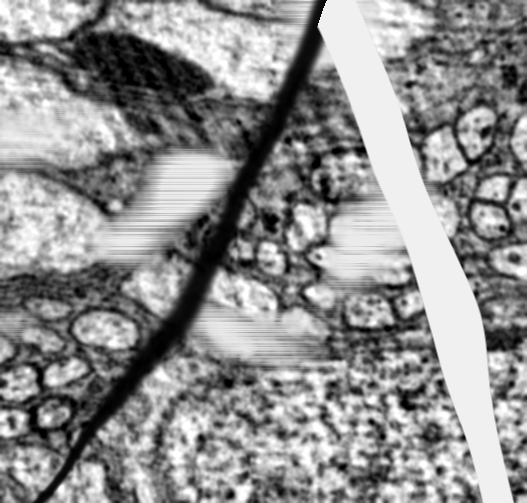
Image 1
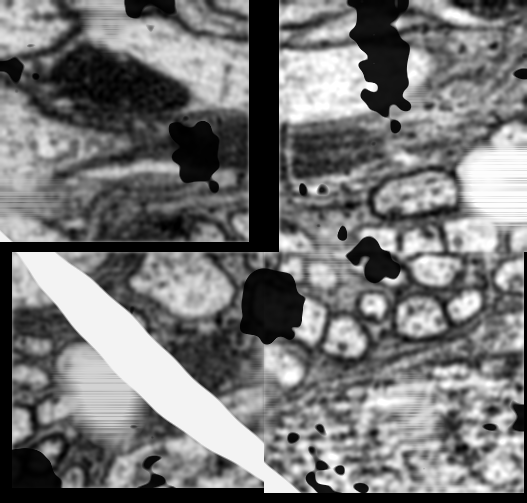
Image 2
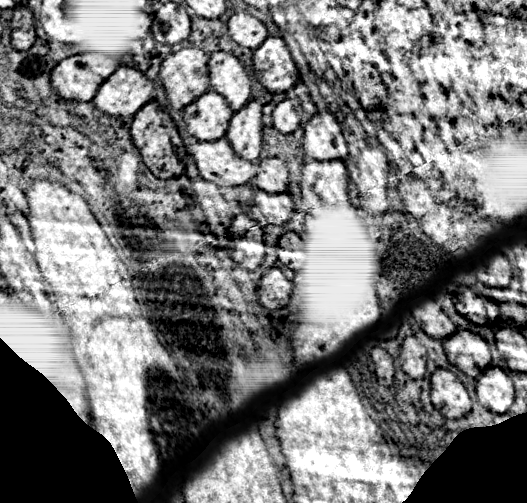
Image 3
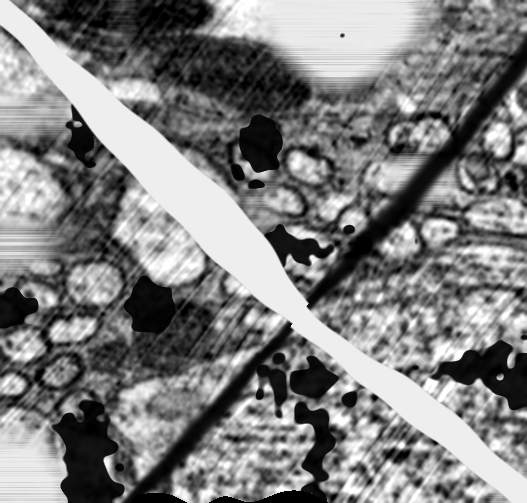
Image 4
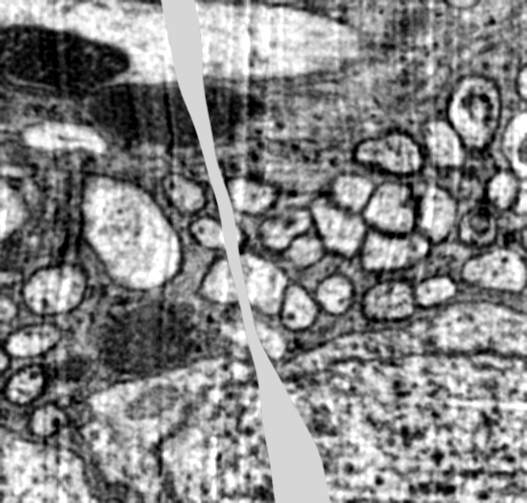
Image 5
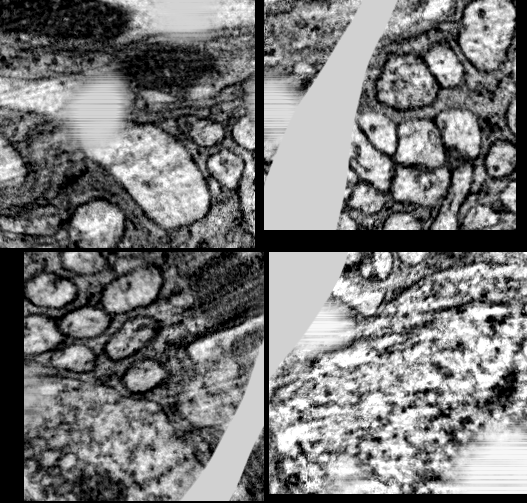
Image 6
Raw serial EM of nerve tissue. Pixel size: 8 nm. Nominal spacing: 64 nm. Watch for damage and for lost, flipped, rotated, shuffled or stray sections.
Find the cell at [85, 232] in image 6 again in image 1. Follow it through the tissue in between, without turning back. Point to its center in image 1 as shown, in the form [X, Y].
[106, 330]

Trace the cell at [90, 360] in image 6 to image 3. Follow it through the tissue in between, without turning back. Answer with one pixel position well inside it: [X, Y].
[513, 345]

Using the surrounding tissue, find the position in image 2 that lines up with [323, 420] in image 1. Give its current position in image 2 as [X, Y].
[341, 459]

